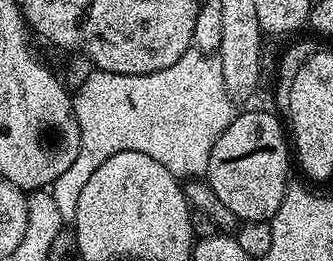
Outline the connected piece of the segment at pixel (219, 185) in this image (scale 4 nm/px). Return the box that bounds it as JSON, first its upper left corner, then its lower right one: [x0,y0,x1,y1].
[206,111,290,223]

